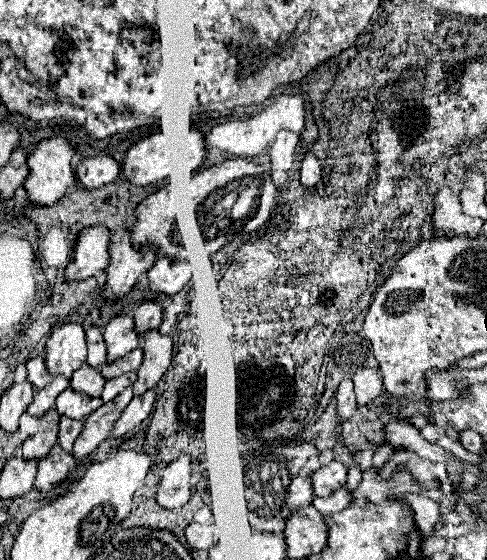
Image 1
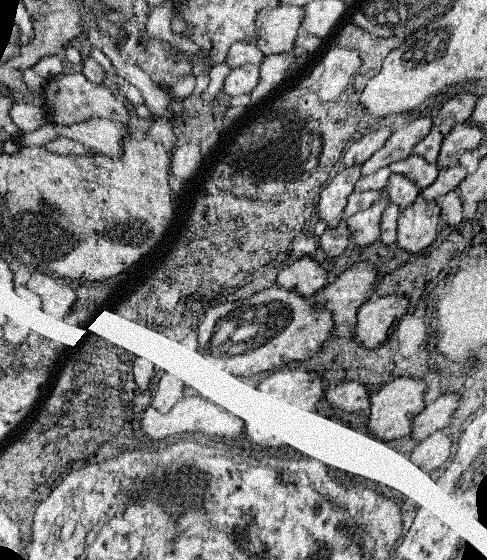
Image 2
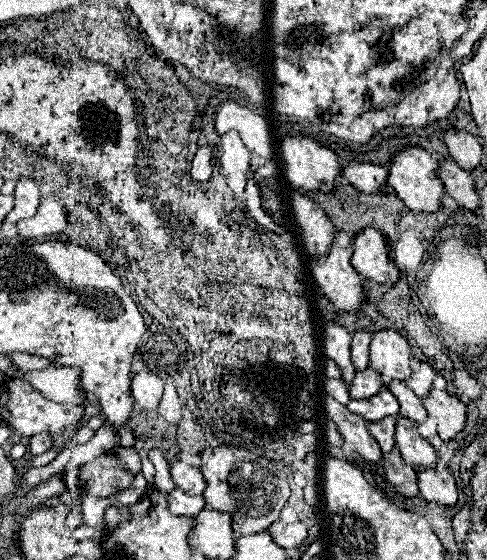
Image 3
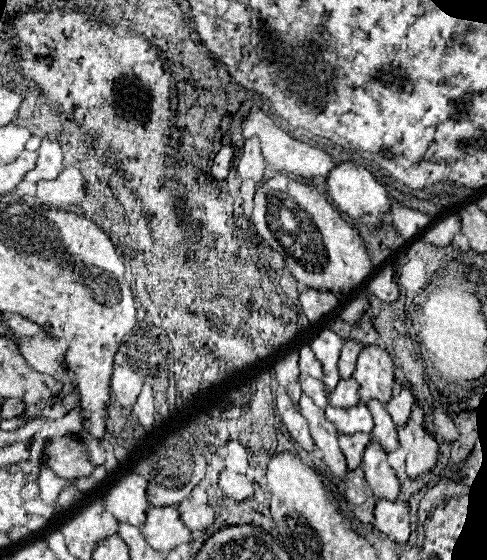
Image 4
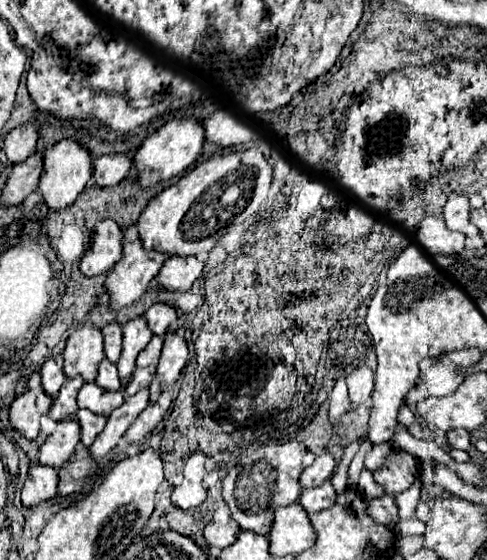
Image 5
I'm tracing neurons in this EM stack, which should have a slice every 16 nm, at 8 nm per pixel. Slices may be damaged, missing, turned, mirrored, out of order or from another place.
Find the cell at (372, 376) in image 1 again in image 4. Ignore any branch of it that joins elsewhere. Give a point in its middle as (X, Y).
(127, 385)

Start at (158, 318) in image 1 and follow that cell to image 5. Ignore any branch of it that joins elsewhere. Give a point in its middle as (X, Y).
(159, 316)

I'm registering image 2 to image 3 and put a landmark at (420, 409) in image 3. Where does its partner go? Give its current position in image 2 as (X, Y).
(458, 177)

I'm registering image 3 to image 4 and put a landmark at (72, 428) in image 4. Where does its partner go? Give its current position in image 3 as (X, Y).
(103, 447)

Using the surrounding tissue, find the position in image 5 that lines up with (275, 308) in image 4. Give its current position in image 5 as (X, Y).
(228, 278)

